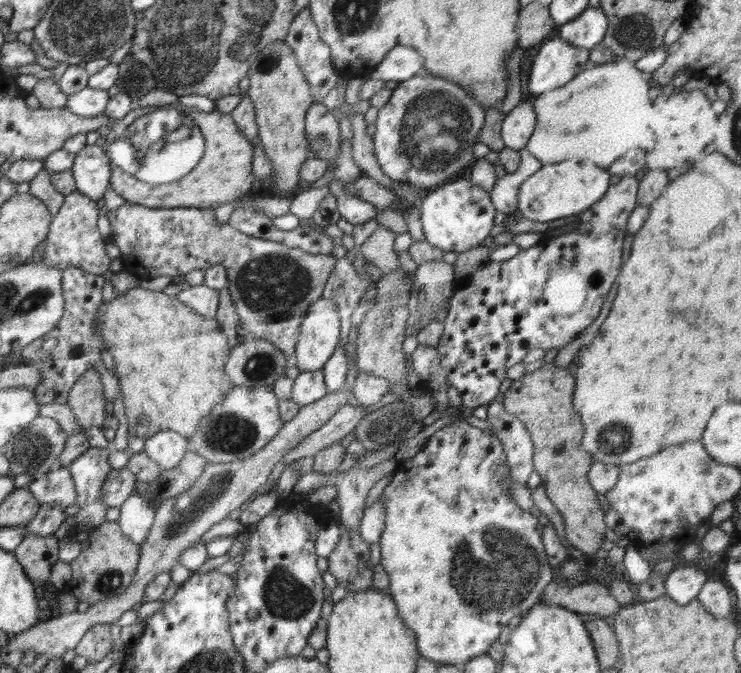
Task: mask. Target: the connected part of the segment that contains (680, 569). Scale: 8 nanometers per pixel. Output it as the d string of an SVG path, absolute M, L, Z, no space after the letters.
M683 563L667 574L664 583L665 595L676 604L684 606L697 598L707 580L704 571L696 569L694 563Z

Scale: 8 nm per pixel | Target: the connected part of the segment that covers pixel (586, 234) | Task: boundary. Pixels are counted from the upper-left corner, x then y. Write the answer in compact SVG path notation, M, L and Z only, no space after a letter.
M622 177L620 182L609 186L606 194L603 194L598 202L595 202L589 209L583 210L580 213L580 219L576 220L581 221L580 229L566 232L566 234L562 234L556 238L550 238L549 241L541 240L538 244L528 249L520 249L520 252L510 260L505 260L504 262L490 261L486 266L482 267L482 270L477 270L470 276L470 281L466 287L453 292L453 296L449 298L448 302L448 315L443 321L444 330L442 331L440 340L436 344L436 348L440 356L440 367L447 373L449 386L455 388L460 395L460 400L462 400L461 410L470 412L478 406L486 406L486 404L489 405L492 401L497 400L500 385L507 378L508 371L512 366L524 360L528 353L538 349L543 349L544 351L552 349L560 350L569 342L572 342L582 330L594 322L601 311L602 304L604 304L612 285L616 284L616 276L619 276L619 271L621 270L623 238L626 234L628 217L638 206L638 187L639 180L636 177Z

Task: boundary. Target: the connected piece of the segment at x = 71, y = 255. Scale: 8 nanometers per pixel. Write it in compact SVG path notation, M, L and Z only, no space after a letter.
M78 190L64 197L62 206L53 215L49 224L45 238L46 248L41 259L43 263L62 270L76 266L97 275L102 275L108 270L111 260L104 248L108 240L102 239L98 231L97 221L100 211L96 203Z

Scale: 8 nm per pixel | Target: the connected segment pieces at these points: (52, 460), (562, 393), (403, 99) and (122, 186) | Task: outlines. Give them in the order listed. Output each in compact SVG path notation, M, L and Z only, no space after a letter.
M38 416L31 425L21 428L4 446L4 453L9 460L9 473L12 477L27 474L36 479L42 478L58 462L66 444L66 433L62 430L61 424L56 419Z
M554 363L544 364L539 370L513 381L500 401L506 412L524 423L530 433L534 445L533 470L541 476L546 496L564 519L567 541L576 550L592 556L600 550L608 526L598 493L589 484L589 467L594 458L580 447L584 430L573 406L575 388L576 378L572 369L558 368Z
M420 73L399 83L375 122L374 152L383 173L426 193L476 162L473 149L485 123L485 110L450 79Z
M174 104L165 107L134 106L124 118L111 125L111 131L105 138L105 153L112 164L110 187L129 203L151 209L178 206L215 209L221 204L242 198L255 181L252 163L254 145L237 129L234 119L229 114L222 114L216 110L207 113L193 105Z

